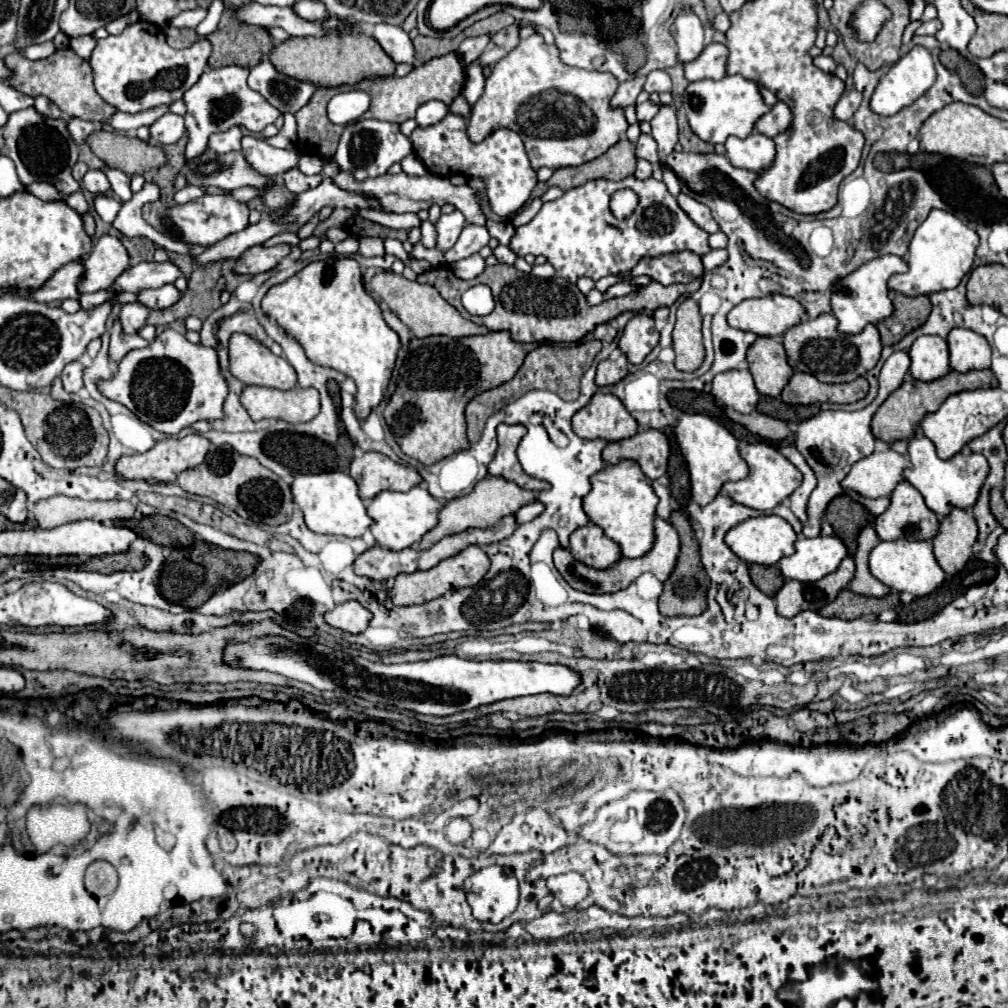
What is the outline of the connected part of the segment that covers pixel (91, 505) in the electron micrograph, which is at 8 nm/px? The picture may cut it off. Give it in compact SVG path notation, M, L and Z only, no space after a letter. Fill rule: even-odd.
M64 495L40 501L34 509L40 529L54 529L64 523L92 519L92 521L114 521L132 519L136 505L132 501L84 501Z

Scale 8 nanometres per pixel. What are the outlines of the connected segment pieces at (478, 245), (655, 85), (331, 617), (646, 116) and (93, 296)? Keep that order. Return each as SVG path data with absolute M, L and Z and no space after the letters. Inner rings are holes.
M466 225L464 231L460 233L460 239L456 241L456 245L448 251L444 251L444 259L448 263L456 263L472 253L478 253L484 245L488 245L490 241L490 233L486 227L480 225Z
M652 71L646 75L646 83L644 83L644 91L648 93L664 93L664 91L670 91L672 83L670 83L670 75L666 71Z
M346 601L336 605L336 609L328 611L324 619L328 625L336 629L342 629L348 633L364 633L368 623L372 621L372 613L366 607L362 607L358 601Z
M646 101L642 105L636 105L636 117L638 117L638 121L652 121L652 117L658 113L658 109L660 109L658 103Z
M104 291L104 293L86 293L86 295L80 295L80 305L82 309L92 309L104 301L110 299L110 291Z

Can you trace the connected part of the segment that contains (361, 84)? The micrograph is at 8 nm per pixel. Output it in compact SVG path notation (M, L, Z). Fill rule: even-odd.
M448 53L442 57L434 57L428 63L414 67L406 77L394 79L394 77L374 77L374 79L362 79L352 89L360 89L370 95L370 109L362 115L364 119L378 119L378 121L388 121L388 123L402 123L410 117L414 117L416 107L430 101L438 99L446 105L450 105L464 87L466 71L464 63L456 53Z

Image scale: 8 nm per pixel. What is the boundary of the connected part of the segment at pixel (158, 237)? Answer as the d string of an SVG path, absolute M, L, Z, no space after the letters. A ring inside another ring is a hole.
M146 181L144 189L134 193L134 197L130 201L126 201L116 217L116 221L112 223L112 227L116 231L120 231L124 237L146 237L154 243L158 243L160 247L164 247L166 251L176 251L176 253L192 253L192 255L200 255L200 253L209 249L200 245L187 245L185 243L178 243L162 233L158 233L154 227L150 227L144 217L142 217L142 205L148 201L156 201L160 197L158 187L152 181Z

